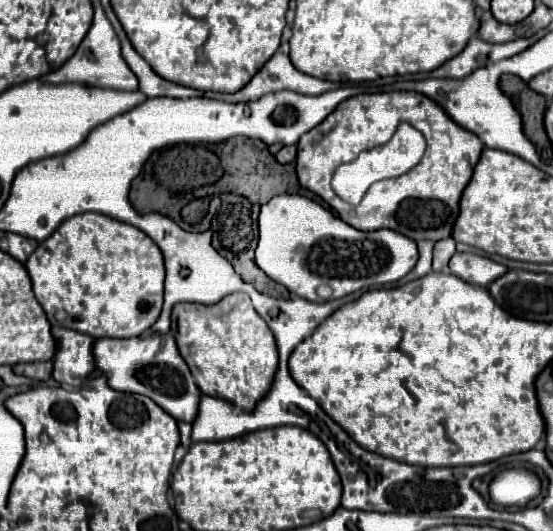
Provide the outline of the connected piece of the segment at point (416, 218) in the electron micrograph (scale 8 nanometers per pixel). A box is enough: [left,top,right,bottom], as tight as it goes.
[297,93,485,241]

